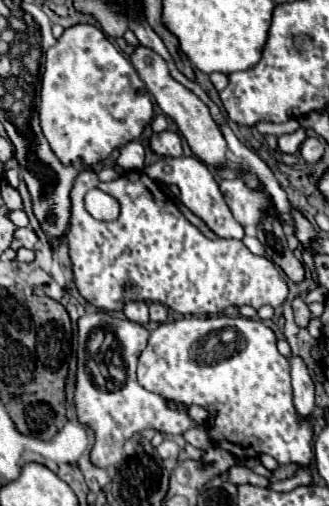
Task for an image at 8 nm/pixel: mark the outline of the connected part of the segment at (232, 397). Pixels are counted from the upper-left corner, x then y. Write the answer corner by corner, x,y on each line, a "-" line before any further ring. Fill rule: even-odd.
183,317
161,323
151,331
149,343
139,357
139,383
165,399
179,403
195,403
209,411
209,437
213,443
237,459
251,459
259,453
269,453
279,463
297,463
307,467
313,459
313,419
301,421
291,393
289,359
277,351
277,337
261,321
247,317

